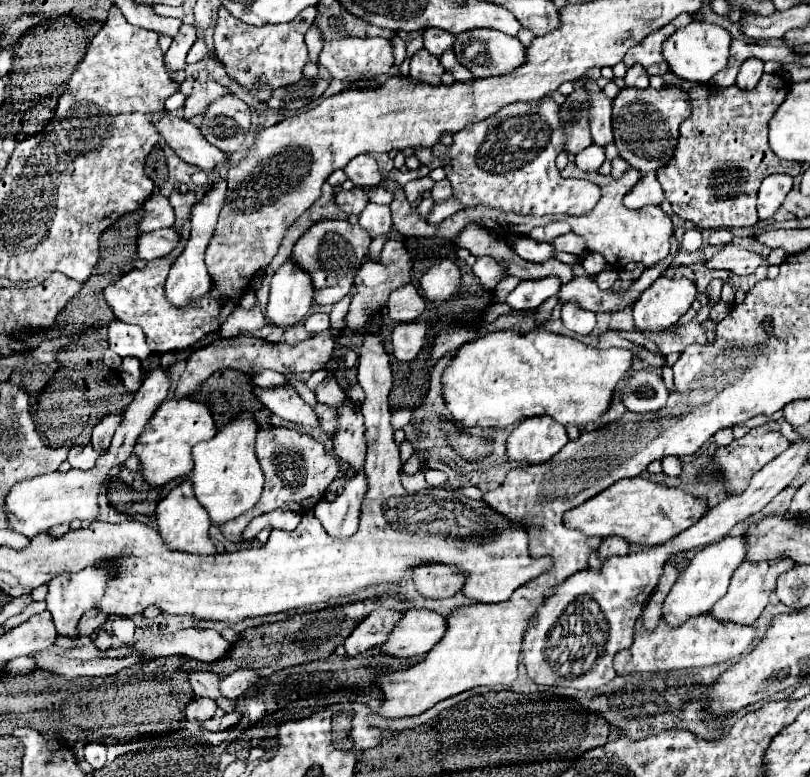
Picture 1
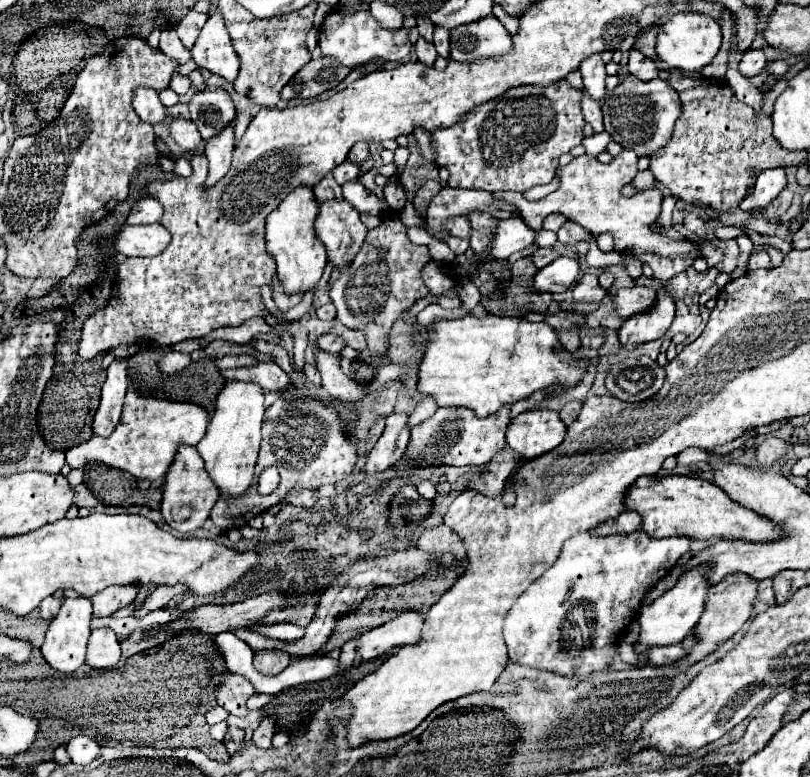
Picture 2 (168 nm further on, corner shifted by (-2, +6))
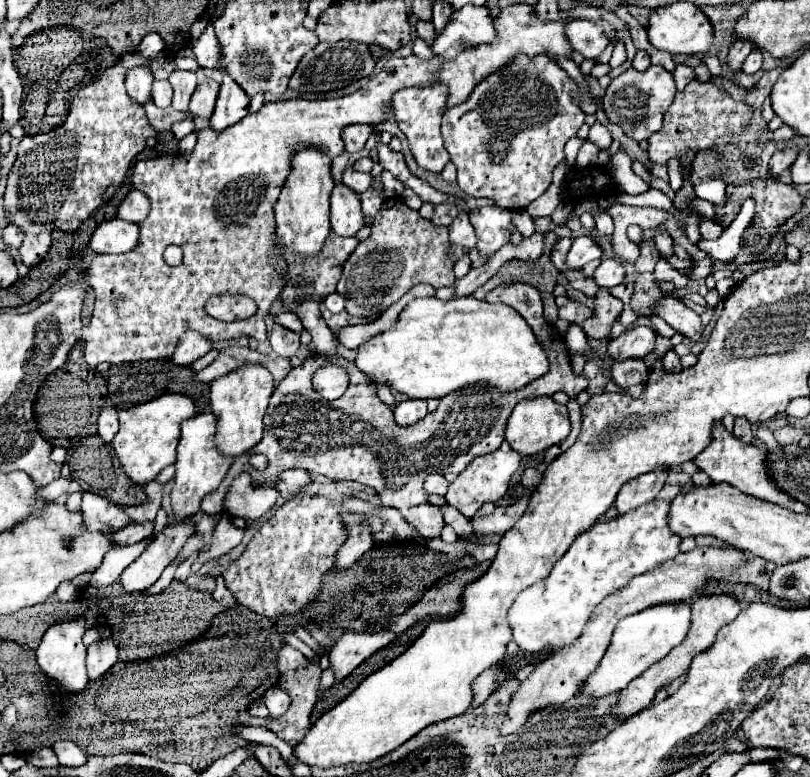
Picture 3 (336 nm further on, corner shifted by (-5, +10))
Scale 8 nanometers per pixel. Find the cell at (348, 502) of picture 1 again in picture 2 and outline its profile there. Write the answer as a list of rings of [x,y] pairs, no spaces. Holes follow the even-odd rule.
[[[392,413],[386,417],[386,429],[378,443],[366,457],[366,475],[374,477],[390,469],[406,451],[410,441],[410,429],[406,427],[408,415]]]

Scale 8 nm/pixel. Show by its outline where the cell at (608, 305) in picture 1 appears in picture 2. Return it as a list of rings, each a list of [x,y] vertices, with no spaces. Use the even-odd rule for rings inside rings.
[[[634,283],[632,287],[618,289],[614,295],[610,295],[610,299],[612,299],[614,311],[620,317],[630,317],[634,313],[646,311],[646,309],[652,307],[652,303],[656,299],[656,289],[650,289],[650,287],[644,287],[640,283]]]

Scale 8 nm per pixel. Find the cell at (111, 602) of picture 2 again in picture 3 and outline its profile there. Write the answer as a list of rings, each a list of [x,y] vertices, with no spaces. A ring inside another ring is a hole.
[[[181,521],[167,525],[155,541],[121,573],[121,583],[127,593],[139,593],[151,587],[163,573],[163,569],[177,557],[185,541],[195,533],[193,521]]]

